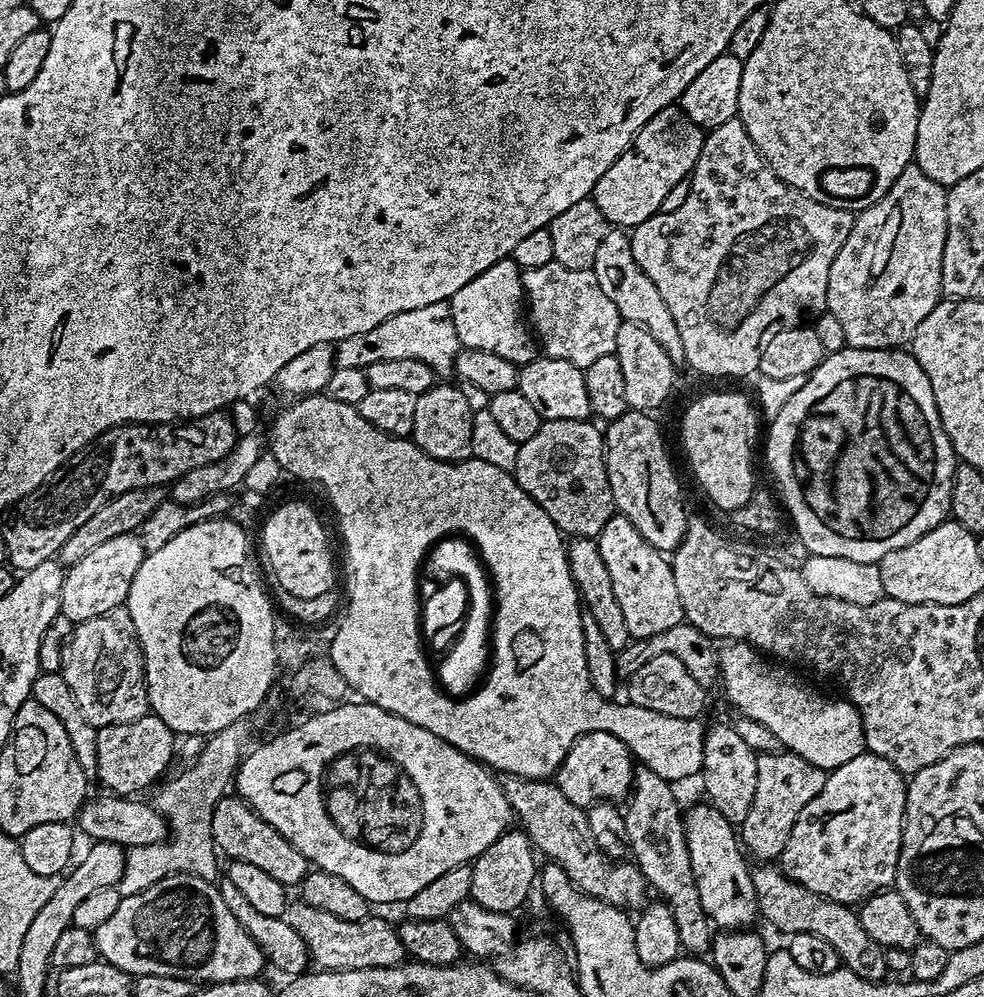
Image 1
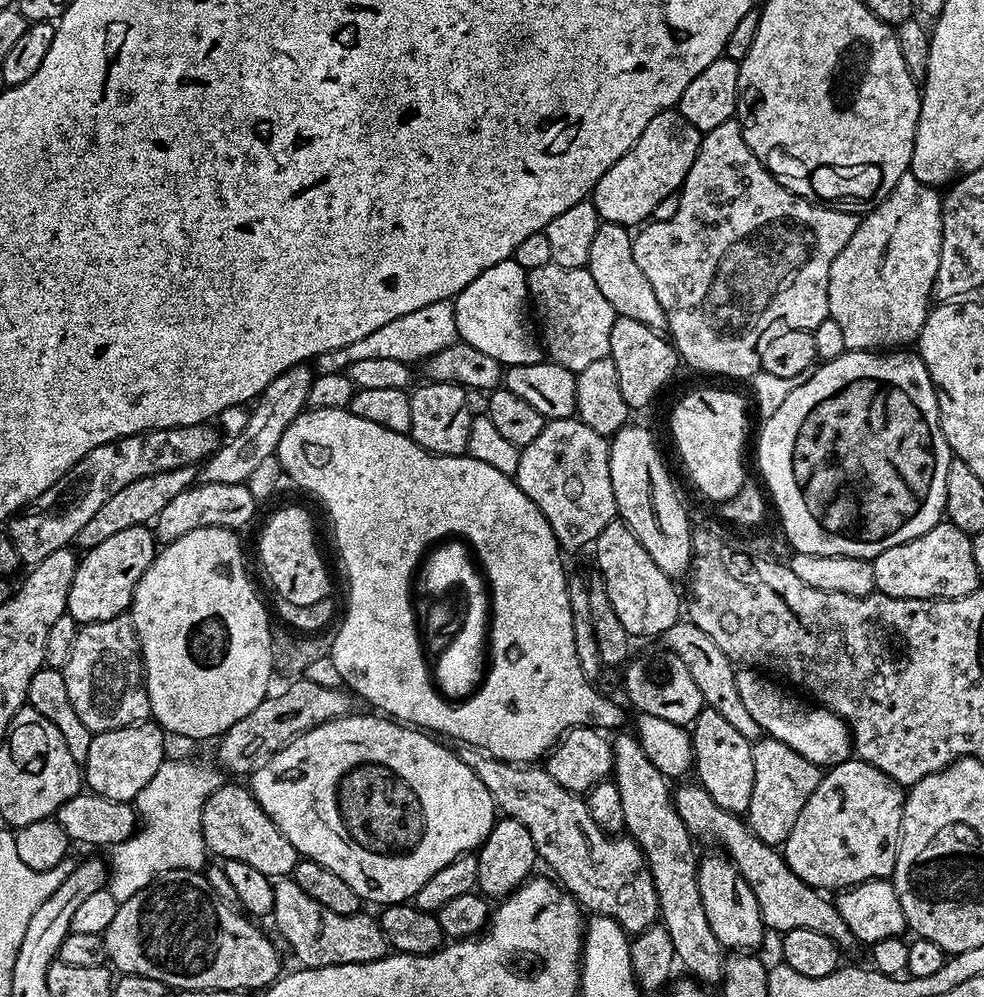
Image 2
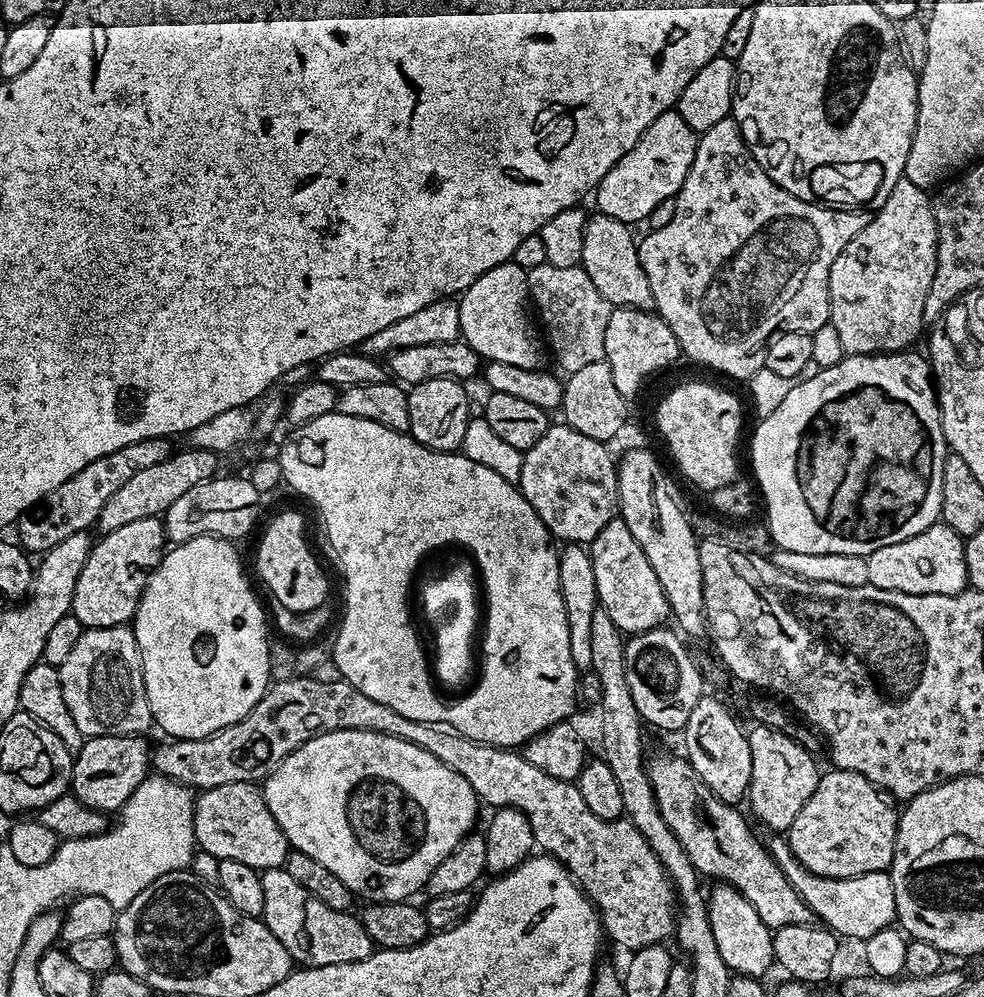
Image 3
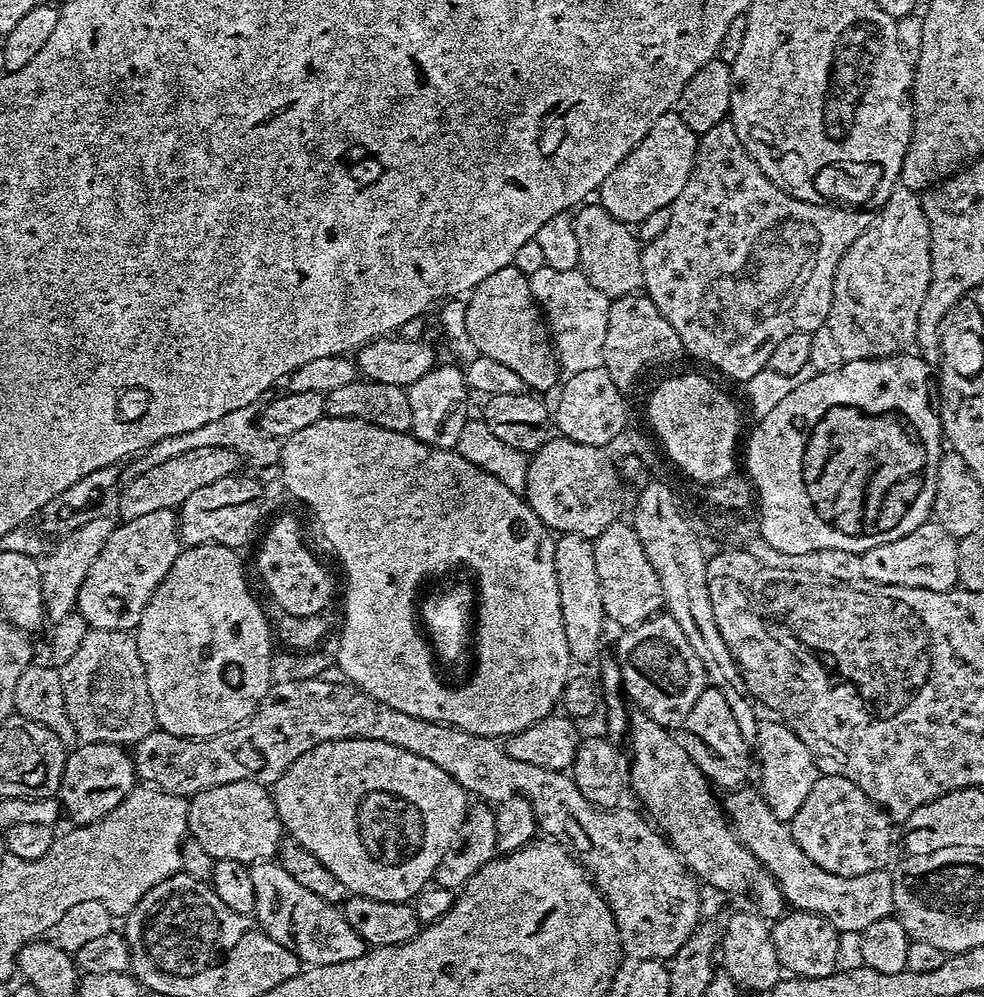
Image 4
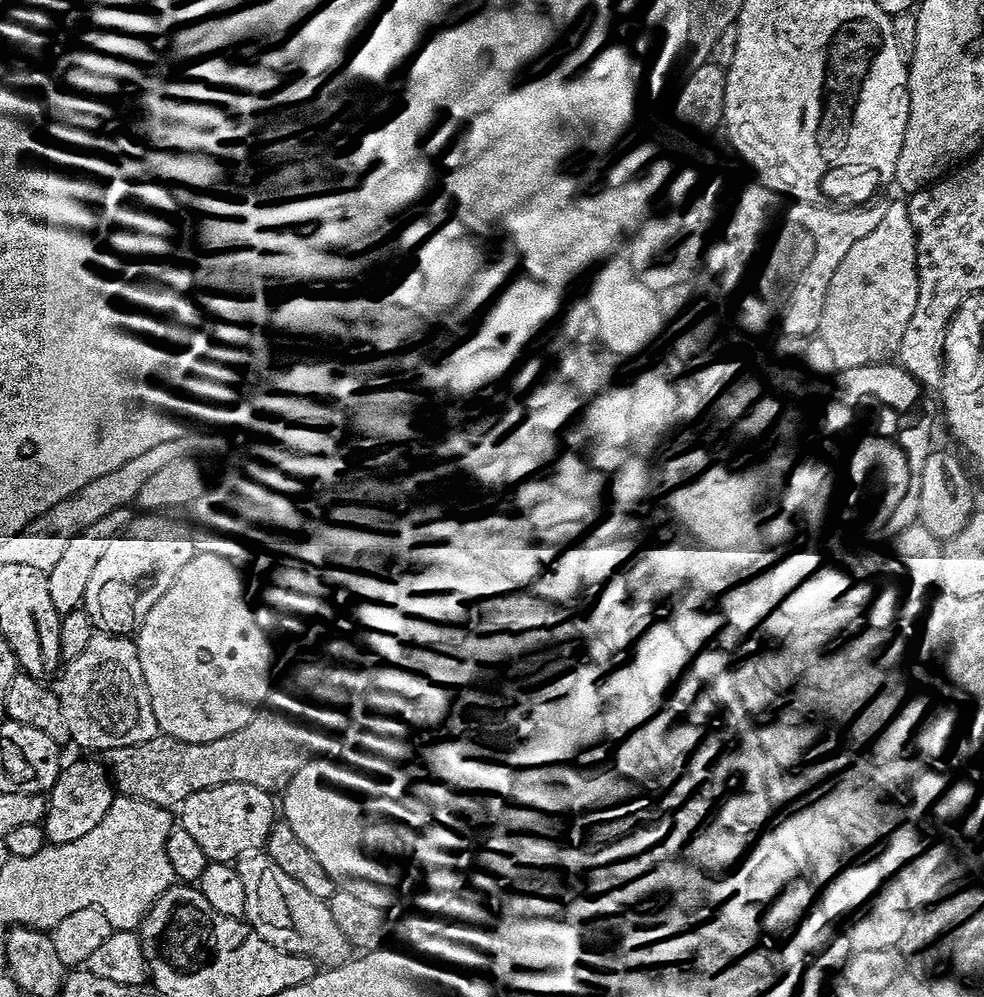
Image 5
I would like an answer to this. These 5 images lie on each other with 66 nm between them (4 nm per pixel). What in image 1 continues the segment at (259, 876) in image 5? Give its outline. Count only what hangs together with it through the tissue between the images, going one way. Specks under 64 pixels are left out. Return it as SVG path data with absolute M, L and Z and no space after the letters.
M292 902L287 908L286 919L301 935L302 942L308 947L311 963L317 969L349 972L363 968L395 968L405 963L406 953L399 931L376 914L369 914L358 922L346 922L346 918L334 918L334 914L314 910L314 906L309 904Z

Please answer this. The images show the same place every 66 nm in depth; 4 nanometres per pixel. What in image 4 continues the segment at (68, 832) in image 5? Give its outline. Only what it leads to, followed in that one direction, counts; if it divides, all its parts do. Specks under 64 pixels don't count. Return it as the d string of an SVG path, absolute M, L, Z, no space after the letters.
M98 742L97 744L81 743L79 746L73 747L65 755L58 799L63 815L67 819L69 816L73 820L71 822L73 825L83 826L85 824L93 824L106 814L110 814L110 810L117 808L130 795L133 788L137 787L137 784L138 777L136 775L136 767L132 761L132 754L125 745L107 744L106 742Z

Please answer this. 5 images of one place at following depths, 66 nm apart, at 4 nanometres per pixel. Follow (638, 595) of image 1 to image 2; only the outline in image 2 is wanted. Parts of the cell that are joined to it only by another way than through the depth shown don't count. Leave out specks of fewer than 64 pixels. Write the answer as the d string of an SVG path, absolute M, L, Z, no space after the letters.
M617 518L610 521L606 530L598 534L594 545L598 575L604 580L610 604L626 626L629 637L656 636L663 637L670 626L674 626L682 618L682 604L676 593L673 577L667 576L658 568L658 562L646 554L646 546L638 542L638 538L623 520Z

